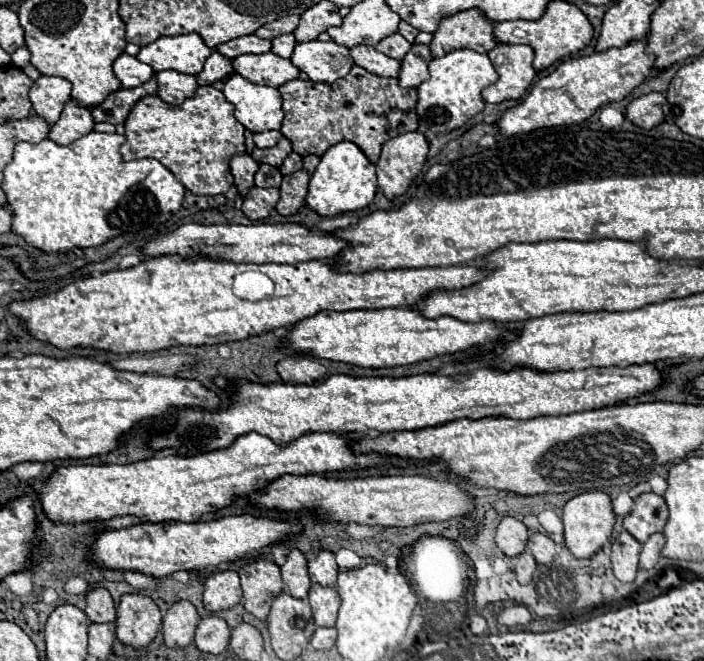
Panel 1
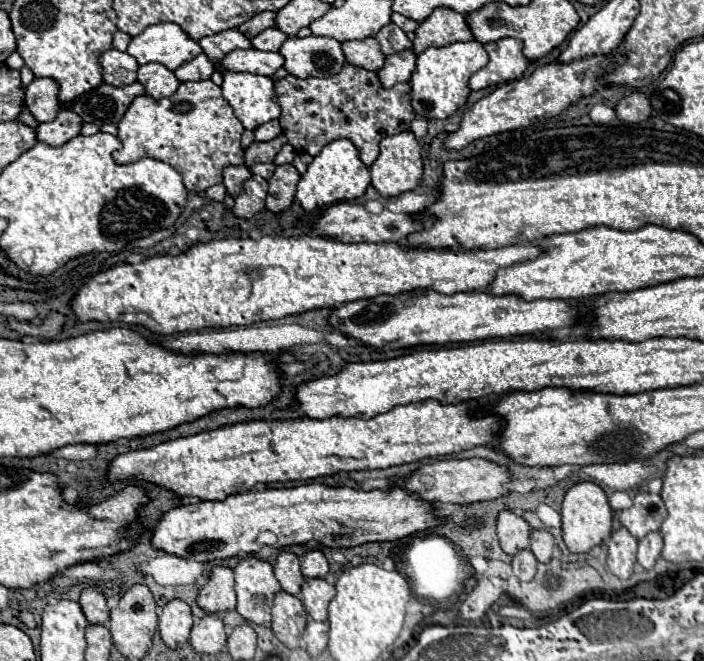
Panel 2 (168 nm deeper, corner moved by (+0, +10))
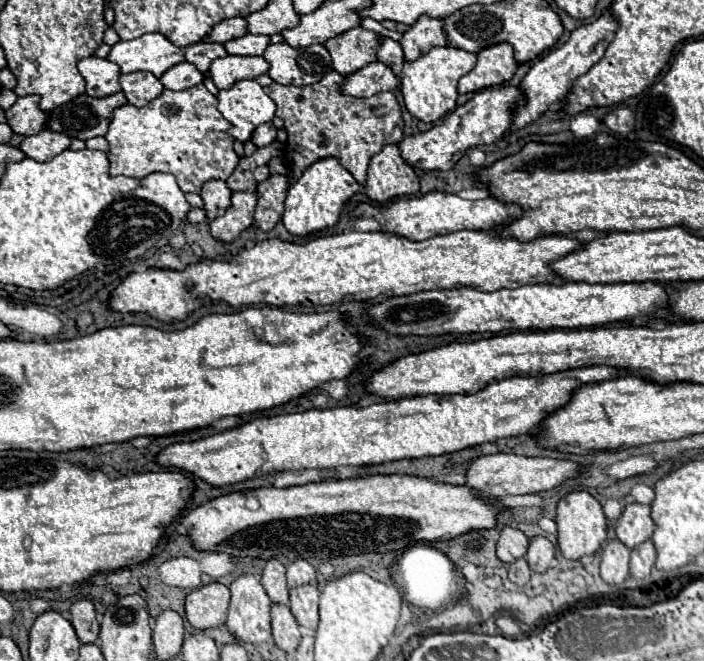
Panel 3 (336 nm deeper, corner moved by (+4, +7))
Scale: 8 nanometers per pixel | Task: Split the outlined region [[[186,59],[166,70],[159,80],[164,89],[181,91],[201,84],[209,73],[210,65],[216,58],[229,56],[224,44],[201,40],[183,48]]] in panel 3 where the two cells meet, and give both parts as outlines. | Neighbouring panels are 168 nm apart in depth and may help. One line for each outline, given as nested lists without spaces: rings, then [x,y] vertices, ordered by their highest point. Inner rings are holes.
[[[207,40],[196,42],[196,44],[183,48],[183,50],[186,55],[185,61],[194,64],[195,68],[198,68],[198,71],[205,75],[209,73],[213,60],[229,56],[224,48],[224,44],[209,42]]]
[[[183,61],[166,70],[159,80],[162,82],[164,89],[181,91],[203,83],[204,77],[205,74],[198,71],[198,68],[195,68],[194,64]]]

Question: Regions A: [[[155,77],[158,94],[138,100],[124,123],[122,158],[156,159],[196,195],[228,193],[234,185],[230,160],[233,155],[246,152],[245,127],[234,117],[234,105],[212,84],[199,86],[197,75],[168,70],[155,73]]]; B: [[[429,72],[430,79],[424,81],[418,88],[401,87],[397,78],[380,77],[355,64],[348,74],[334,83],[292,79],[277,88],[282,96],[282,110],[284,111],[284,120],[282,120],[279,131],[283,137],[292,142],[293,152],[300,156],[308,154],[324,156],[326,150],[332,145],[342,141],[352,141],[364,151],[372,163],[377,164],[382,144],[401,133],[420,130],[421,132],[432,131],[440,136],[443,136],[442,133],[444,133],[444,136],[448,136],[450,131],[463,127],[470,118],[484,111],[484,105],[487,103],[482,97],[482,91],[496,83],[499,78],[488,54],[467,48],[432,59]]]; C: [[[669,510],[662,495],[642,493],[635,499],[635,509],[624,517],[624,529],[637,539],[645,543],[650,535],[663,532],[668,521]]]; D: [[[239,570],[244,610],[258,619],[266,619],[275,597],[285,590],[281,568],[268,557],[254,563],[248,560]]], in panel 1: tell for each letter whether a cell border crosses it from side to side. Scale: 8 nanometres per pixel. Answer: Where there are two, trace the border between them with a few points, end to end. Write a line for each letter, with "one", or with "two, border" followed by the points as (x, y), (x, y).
A: two, border (199, 86), (192, 96), (189, 96), (180, 104), (170, 104), (157, 96)
B: two, border (417, 88), (417, 102), (415, 104), (415, 112), (418, 118), (417, 129)
C: one
D: one

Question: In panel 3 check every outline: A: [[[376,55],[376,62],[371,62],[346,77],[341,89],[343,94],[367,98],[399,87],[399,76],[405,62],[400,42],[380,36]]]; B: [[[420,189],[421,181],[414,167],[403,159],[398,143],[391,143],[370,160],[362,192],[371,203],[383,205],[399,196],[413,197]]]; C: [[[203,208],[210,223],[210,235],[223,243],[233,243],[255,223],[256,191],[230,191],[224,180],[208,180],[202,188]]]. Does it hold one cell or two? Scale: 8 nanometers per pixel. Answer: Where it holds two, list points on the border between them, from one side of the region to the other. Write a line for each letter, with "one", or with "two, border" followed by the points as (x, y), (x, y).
A: two, border (377, 61), (385, 63), (398, 77)
B: one
C: two, border (232, 193), (230, 205), (221, 215), (209, 222)

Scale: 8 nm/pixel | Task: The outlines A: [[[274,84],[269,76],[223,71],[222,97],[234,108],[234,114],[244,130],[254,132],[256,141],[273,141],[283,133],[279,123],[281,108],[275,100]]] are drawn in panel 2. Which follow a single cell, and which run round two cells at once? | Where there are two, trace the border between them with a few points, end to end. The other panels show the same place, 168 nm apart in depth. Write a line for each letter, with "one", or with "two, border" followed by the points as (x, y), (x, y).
A: two, border (278, 119), (273, 118), (263, 122), (252, 131)

